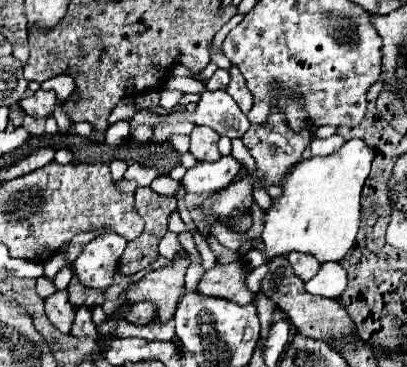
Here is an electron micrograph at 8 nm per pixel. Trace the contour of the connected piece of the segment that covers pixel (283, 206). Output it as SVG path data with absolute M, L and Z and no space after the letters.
M352 138L330 156L316 156L296 164L282 182L282 198L274 200L264 216L262 242L266 250L251 249L244 256L244 268L249 272L274 256L290 252L312 254L322 264L344 258L360 226L360 192L372 158L374 150L362 138Z

